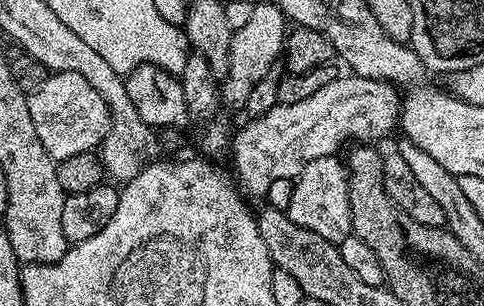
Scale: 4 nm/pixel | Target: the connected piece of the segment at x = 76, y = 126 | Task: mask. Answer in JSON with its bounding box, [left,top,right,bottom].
[28,72,113,163]

